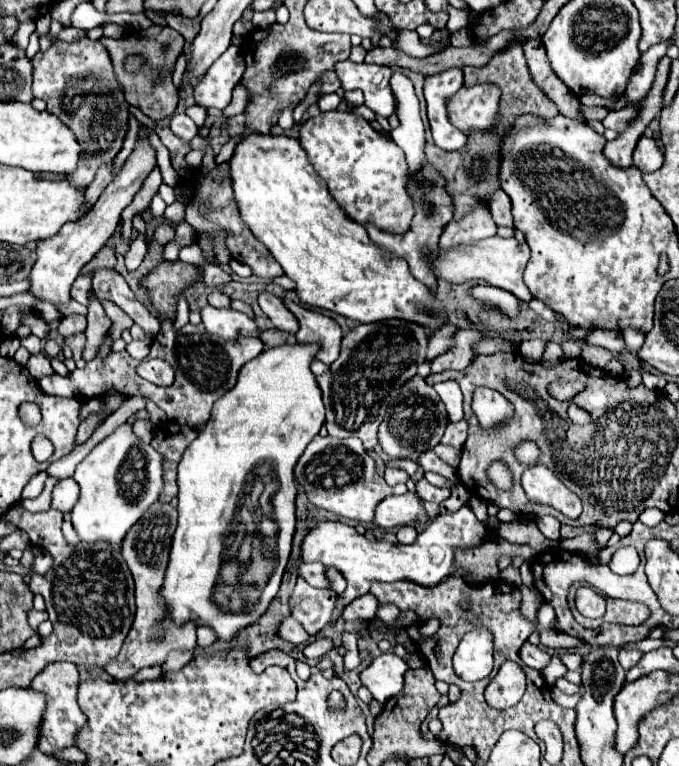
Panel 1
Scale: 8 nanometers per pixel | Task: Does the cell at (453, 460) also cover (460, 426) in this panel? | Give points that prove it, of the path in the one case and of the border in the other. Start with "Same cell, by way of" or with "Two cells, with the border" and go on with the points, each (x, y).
Two cells, with the border (440, 444), (456, 447), (457, 449), (462, 450)

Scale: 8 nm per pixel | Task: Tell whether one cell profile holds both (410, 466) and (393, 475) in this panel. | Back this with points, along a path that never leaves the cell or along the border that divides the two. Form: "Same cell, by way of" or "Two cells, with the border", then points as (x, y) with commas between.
Two cells, with the border (387, 467), (398, 467), (399, 469), (404, 469), (404, 471), (407, 471), (410, 477)

